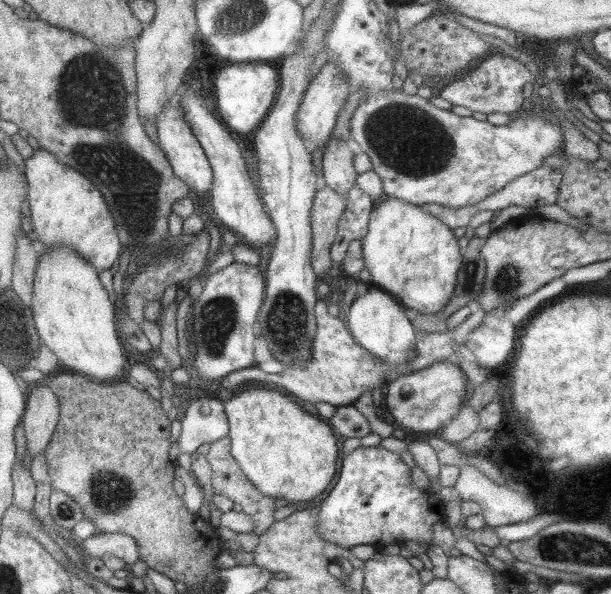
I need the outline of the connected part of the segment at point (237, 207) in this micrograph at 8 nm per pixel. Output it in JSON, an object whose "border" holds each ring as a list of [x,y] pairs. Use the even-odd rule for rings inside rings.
{"border":[[[188,80],[178,92],[179,105],[183,115],[204,149],[213,170],[212,208],[218,218],[226,224],[235,234],[242,234],[247,244],[258,249],[265,248],[271,240],[276,240],[277,232],[273,221],[264,211],[264,203],[260,199],[258,187],[252,183],[252,178],[246,169],[246,162],[240,153],[236,140],[223,122],[216,120],[214,114],[208,110],[206,99],[202,98],[202,84],[200,80]]]}

